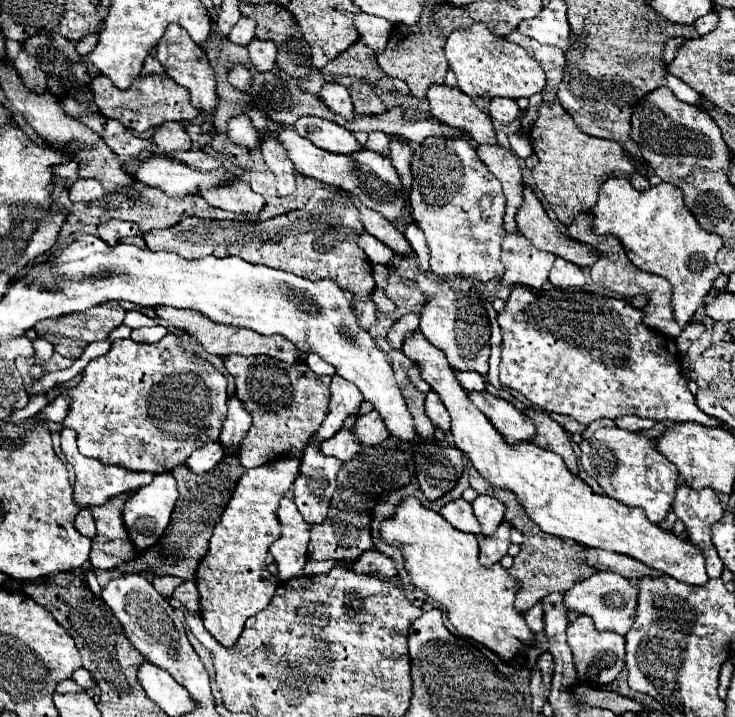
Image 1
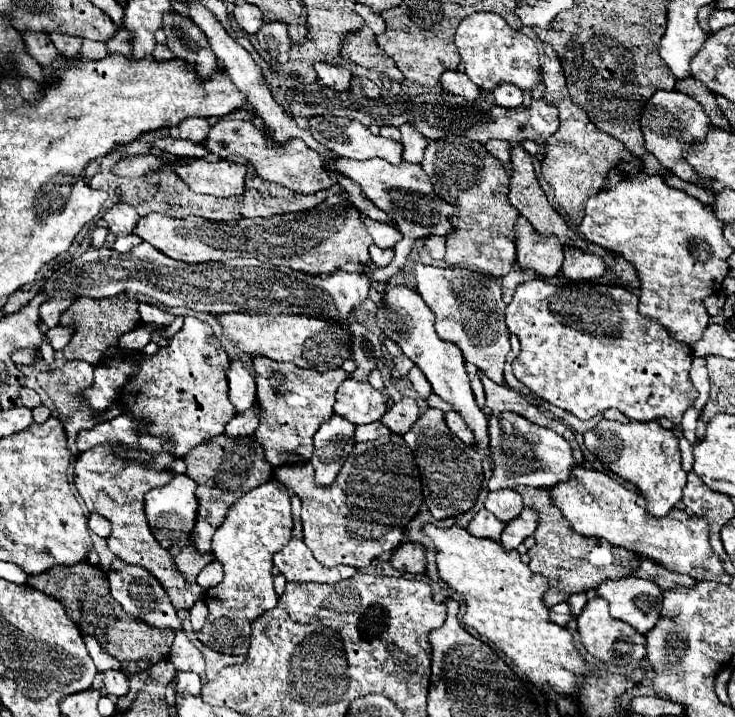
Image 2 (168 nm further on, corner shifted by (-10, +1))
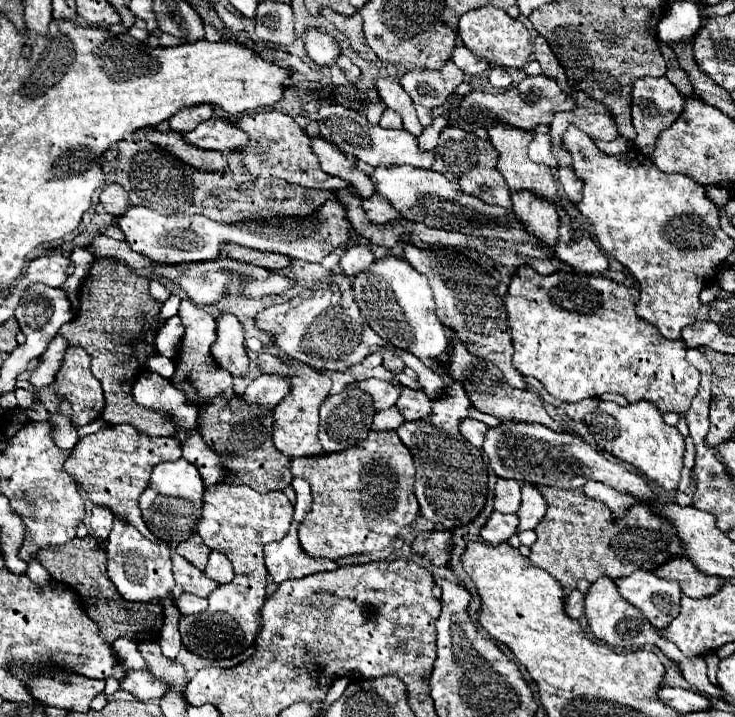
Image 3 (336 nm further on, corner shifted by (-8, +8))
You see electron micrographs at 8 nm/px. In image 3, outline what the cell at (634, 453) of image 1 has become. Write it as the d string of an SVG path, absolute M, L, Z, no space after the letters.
M601 402L595 412L585 416L585 424L589 426L589 432L593 434L601 450L635 466L651 482L659 484L665 490L675 490L679 486L685 442L675 426L667 426L663 422L663 416L653 404L635 402L621 408L615 402Z

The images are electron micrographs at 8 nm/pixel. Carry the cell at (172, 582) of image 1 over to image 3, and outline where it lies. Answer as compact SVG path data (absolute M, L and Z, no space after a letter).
M193 534L191 538L187 538L185 542L181 542L177 546L177 554L181 554L185 560L189 560L199 570L203 570L207 566L207 558L209 558L211 550L209 550L209 546L203 544L199 534Z

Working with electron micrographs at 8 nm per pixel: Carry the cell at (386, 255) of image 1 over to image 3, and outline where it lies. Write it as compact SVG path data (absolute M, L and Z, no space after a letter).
M373 194L371 198L363 200L363 210L367 214L367 218L373 222L373 224L387 224L391 220L397 218L397 212L391 208L389 202L385 202L385 198L381 198L379 194Z

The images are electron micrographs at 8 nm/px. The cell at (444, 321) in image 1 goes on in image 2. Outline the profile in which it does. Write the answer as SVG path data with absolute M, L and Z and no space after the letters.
M415 265L417 291L423 301L435 313L435 331L441 339L455 343L465 361L473 363L497 385L505 385L503 365L505 357L511 351L509 329L505 325L505 303L501 299L501 287L487 275L461 269L461 267L433 267L433 265Z

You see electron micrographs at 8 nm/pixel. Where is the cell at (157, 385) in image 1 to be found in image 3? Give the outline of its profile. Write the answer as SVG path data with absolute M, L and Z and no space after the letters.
M181 300L179 318L185 326L185 334L183 334L177 354L173 358L175 374L169 378L169 384L177 386L177 390L181 390L185 394L185 398L189 398L189 402L193 402L193 406L205 406L205 402L209 402L209 398L215 398L215 396L223 396L227 402L233 400L235 398L233 376L227 370L221 370L221 366L217 366L217 362L213 362L213 354L211 354L211 346L217 338L215 318L211 314L203 312L199 306L195 306L191 300Z

